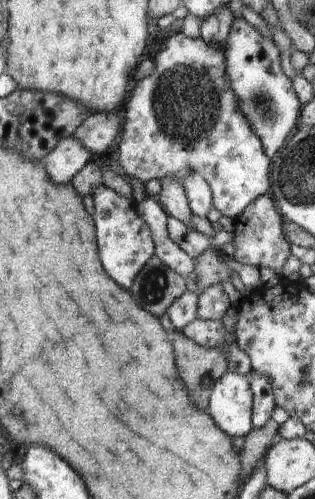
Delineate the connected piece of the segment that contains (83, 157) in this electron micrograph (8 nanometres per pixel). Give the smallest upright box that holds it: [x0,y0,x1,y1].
[45,137,90,185]

